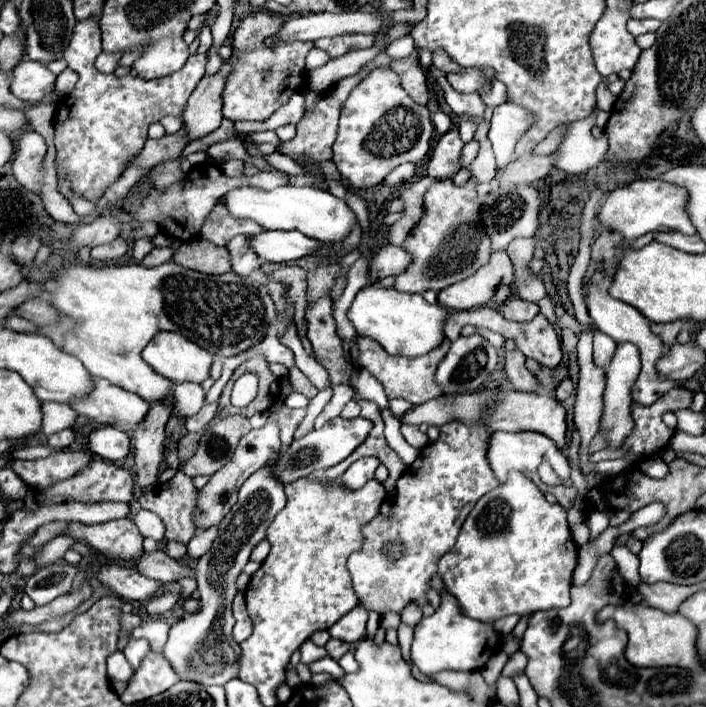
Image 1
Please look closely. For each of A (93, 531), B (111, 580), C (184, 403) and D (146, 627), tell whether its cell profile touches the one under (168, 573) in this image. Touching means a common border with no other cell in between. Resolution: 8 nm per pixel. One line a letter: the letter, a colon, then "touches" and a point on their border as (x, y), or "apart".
A: touches (138, 559)
B: touches (148, 577)
C: apart
D: apart

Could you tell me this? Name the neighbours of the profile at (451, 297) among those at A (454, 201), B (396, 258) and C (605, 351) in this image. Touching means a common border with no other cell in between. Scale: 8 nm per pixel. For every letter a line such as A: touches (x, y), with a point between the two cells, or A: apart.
A: touches (467, 276)
B: apart
C: apart

